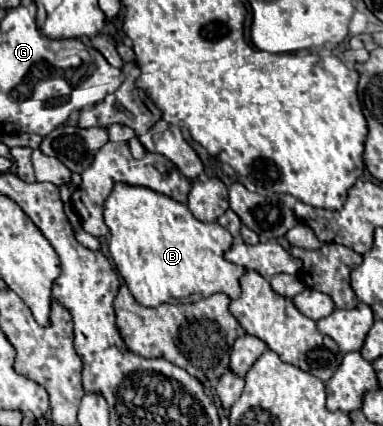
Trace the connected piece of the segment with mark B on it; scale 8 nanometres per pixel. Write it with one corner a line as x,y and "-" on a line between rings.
124,182
114,186
104,202
102,214
110,230
110,258
142,306
154,308
192,294
210,296
222,292
232,300
240,296
238,280
244,270
224,260
224,252
232,246
232,234
218,222
200,222
186,204
144,186

